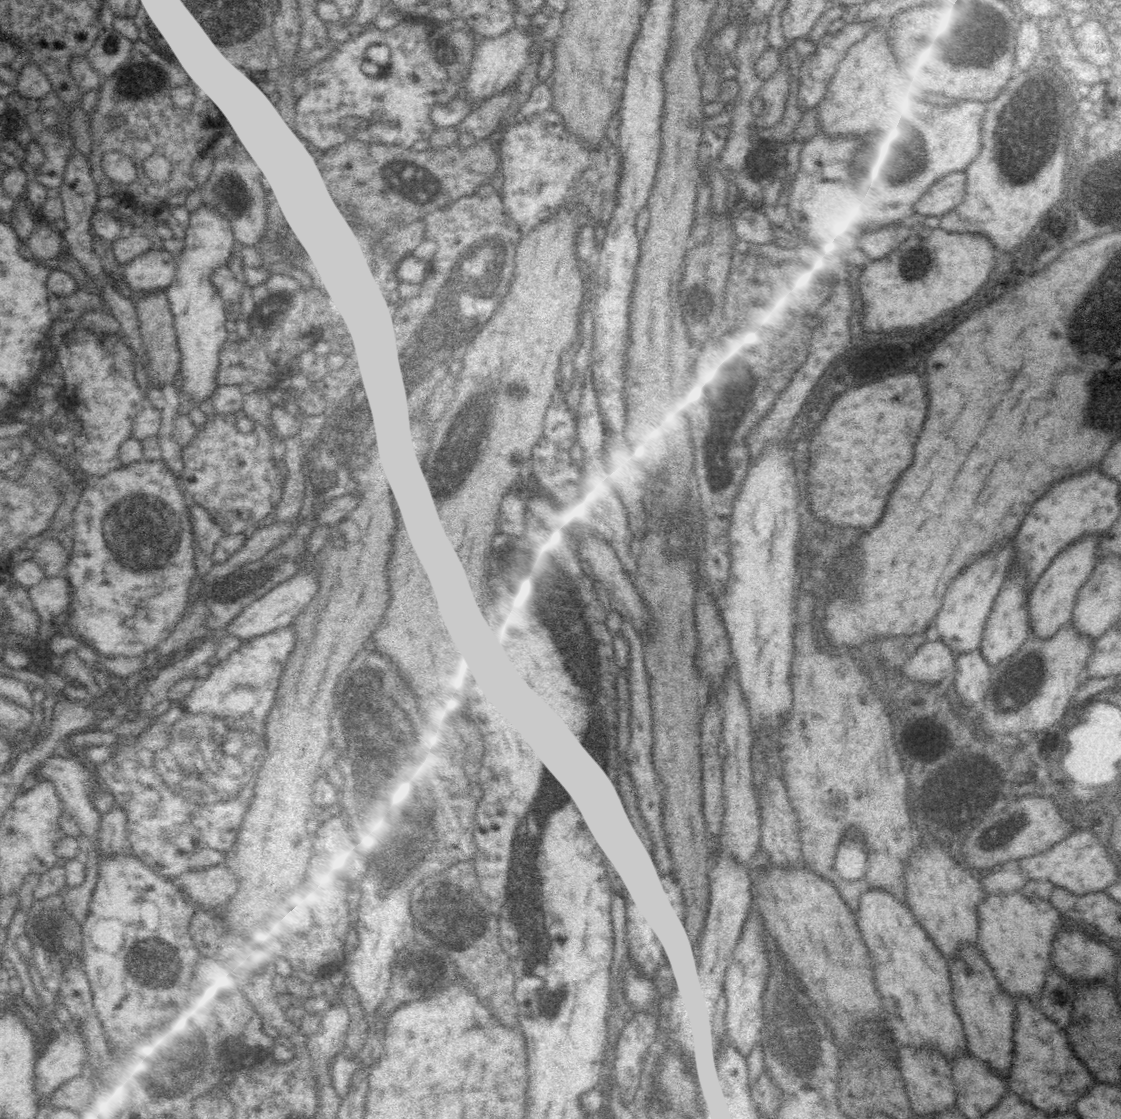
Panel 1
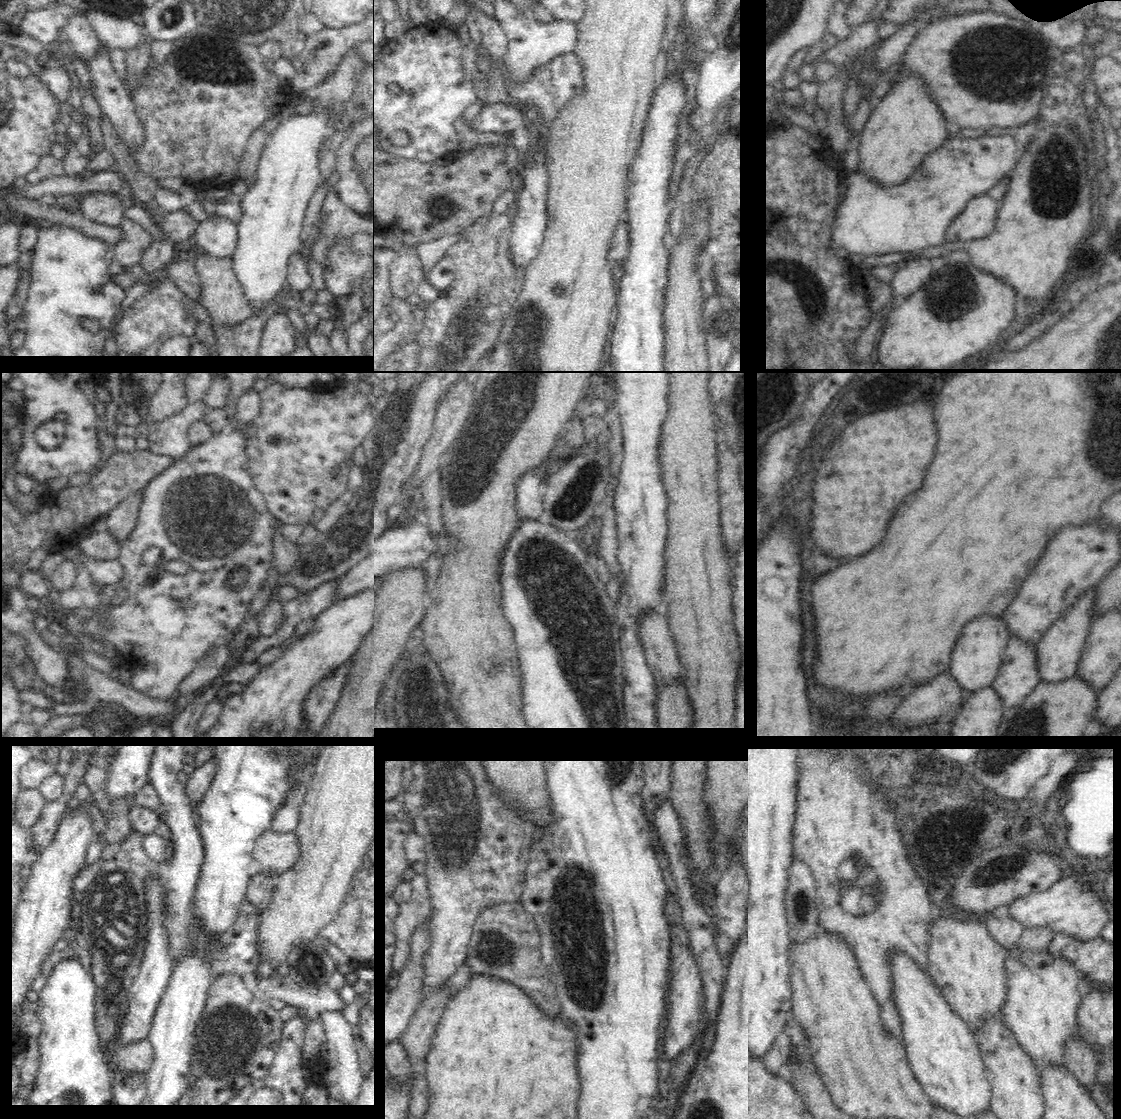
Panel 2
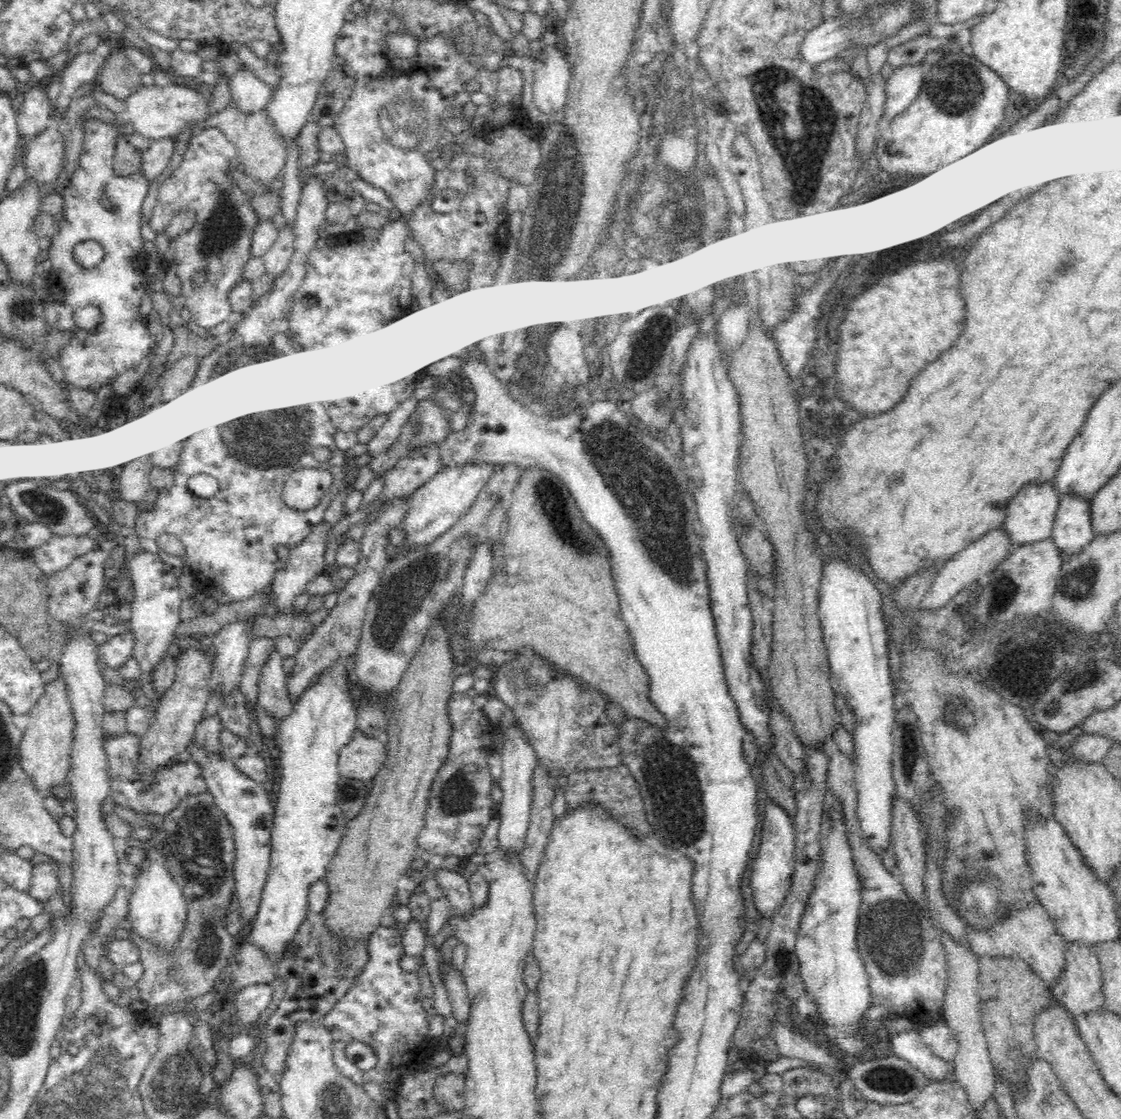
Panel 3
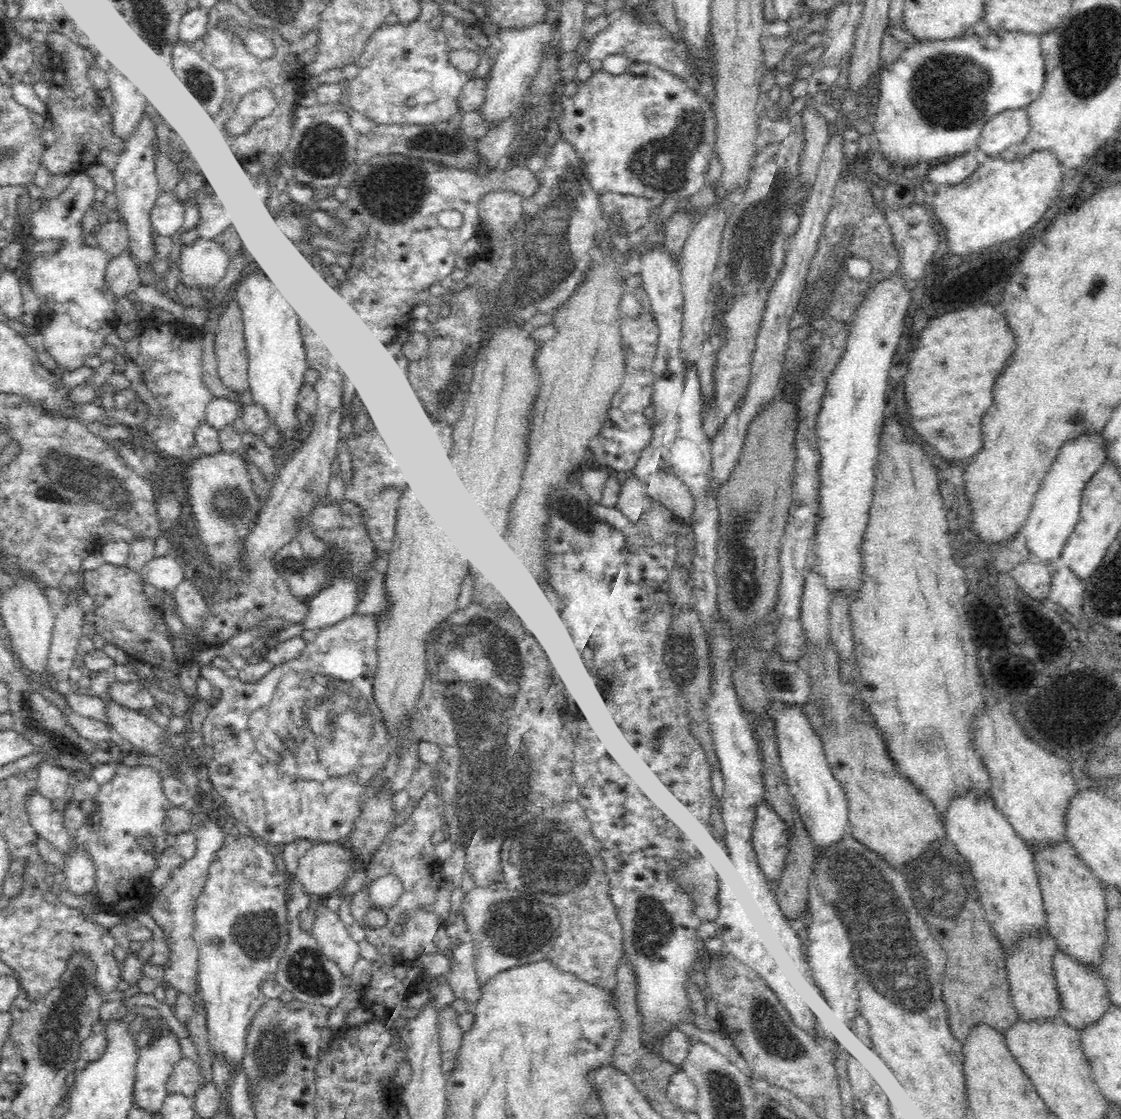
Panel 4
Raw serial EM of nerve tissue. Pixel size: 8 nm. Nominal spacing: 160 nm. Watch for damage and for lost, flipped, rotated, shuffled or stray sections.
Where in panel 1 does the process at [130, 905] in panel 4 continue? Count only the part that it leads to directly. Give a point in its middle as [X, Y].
[25, 844]

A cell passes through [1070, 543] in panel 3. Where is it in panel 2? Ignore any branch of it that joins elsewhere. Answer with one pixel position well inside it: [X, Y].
[1019, 674]

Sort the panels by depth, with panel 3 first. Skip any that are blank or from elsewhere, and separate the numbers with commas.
3, 2, 1, 4

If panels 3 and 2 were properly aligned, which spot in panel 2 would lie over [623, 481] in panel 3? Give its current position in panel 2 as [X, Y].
[551, 601]

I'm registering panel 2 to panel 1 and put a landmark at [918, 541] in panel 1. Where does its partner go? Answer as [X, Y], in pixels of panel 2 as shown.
[937, 565]

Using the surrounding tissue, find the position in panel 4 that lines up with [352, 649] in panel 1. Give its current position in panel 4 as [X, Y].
[441, 617]

